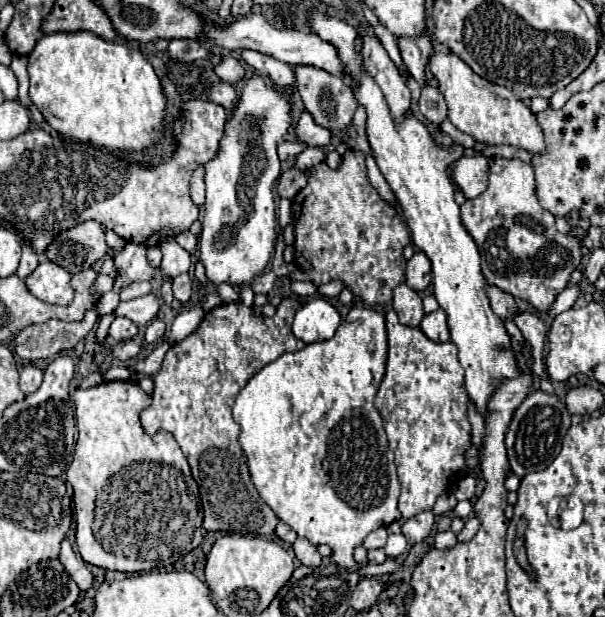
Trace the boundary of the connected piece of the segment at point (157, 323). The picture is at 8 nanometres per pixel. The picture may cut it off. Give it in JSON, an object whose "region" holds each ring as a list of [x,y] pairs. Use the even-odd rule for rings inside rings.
{"region":[[[154,318],[146,326],[146,342],[148,344],[156,344],[158,340],[162,340],[162,336],[164,336],[164,322],[160,318]]]}

